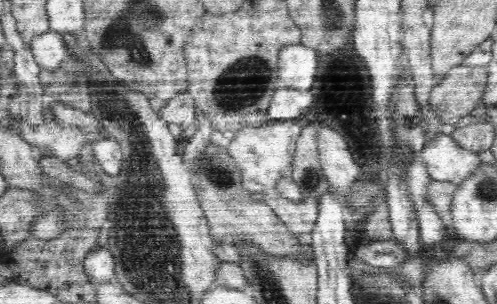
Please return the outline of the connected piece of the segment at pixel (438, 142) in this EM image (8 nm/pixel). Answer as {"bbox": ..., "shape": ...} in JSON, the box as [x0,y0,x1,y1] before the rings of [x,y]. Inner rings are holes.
{"bbox":[421,132,480,185],"shape":[[[445,132],[426,142],[421,151],[421,162],[425,164],[427,174],[433,180],[450,181],[459,185],[479,165],[480,159],[478,153],[459,146],[457,142],[453,141],[452,135]]]}

